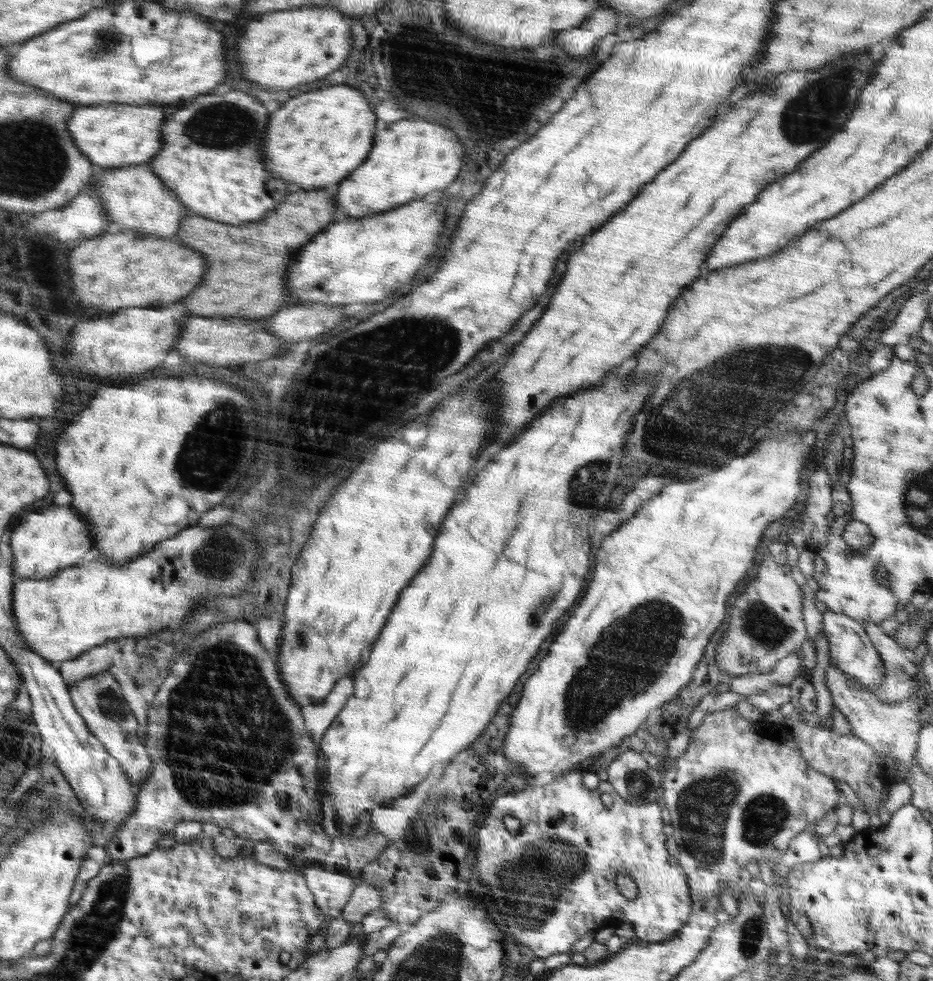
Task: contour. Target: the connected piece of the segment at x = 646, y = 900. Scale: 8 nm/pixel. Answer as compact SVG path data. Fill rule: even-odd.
M580 768L559 776L559 778L555 778L553 782L546 784L546 786L528 787L524 788L522 792L506 794L506 796L496 798L494 804L492 804L492 808L490 808L488 818L478 828L478 852L476 852L476 868L478 868L478 874L480 874L482 882L486 884L486 888L490 890L492 902L498 908L502 920L506 922L510 934L514 934L516 940L522 934L522 944L528 946L532 954L536 954L539 957L548 957L552 956L552 954L568 952L571 946L575 942L578 942L582 936L590 932L597 932L601 928L612 927L616 929L622 922L632 924L635 936L638 937L638 940L642 940L642 942L660 943L661 941L669 941L677 935L677 932L684 926L691 913L691 898L689 895L687 873L684 872L684 869L677 862L677 859L674 856L670 856L666 849L665 842L667 835L662 831L665 824L662 820L662 808L658 806L657 801L630 803L628 800L622 800L607 781L601 782L594 790L590 790L590 788L586 788L583 784L583 775L584 772ZM504 816L512 816L512 818L518 818L520 820L520 828L514 834L510 834L504 828ZM620 874L630 876L634 880L634 884L638 888L636 898L630 900L620 893L620 890L616 887L616 876L620 876Z

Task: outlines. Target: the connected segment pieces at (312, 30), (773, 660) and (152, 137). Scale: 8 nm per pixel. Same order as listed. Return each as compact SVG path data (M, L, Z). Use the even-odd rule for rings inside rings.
M304 6L294 9L277 10L260 16L260 20L252 22L244 36L240 38L236 46L236 62L242 68L240 74L242 78L256 82L260 88L272 88L272 90L282 90L282 88L292 88L304 82L312 82L318 78L324 78L338 70L350 56L352 52L352 30L350 30L352 20L344 17L338 9L334 7L309 7Z
M766 558L758 568L756 578L747 584L744 593L736 595L734 605L728 610L729 628L716 645L716 665L724 676L764 674L772 671L778 661L792 653L800 653L807 638L802 606L802 589L792 578L786 565L776 564Z
M108 103L76 108L68 120L68 131L82 155L86 155L97 169L143 165L162 148L162 124L166 122L161 105Z

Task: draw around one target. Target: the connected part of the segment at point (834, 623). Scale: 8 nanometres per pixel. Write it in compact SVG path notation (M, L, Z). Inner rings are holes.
M827 611L823 614L823 634L829 643L830 661L838 670L844 672L846 678L856 682L862 690L872 692L877 697L882 695L882 680L886 676L886 667L880 659L880 653L874 648L872 641L869 639L865 627L852 617Z

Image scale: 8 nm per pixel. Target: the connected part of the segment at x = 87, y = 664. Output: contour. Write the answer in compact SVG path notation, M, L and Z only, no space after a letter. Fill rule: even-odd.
M110 640L106 644L100 644L99 647L83 652L75 659L57 663L57 667L62 673L67 686L70 686L70 684L76 684L78 680L84 680L84 678L92 676L92 674L100 674L104 670L108 671L112 665L114 654L118 654L120 651L119 640Z

